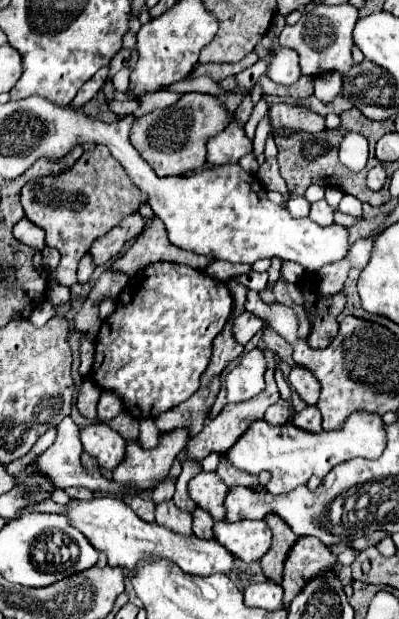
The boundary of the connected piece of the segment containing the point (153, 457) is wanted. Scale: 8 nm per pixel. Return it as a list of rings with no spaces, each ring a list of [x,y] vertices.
[[[177,428],[177,432],[163,432],[155,448],[145,450],[137,440],[127,440],[125,460],[113,470],[113,480],[119,484],[131,484],[135,488],[147,490],[165,476],[189,440],[189,432]]]

